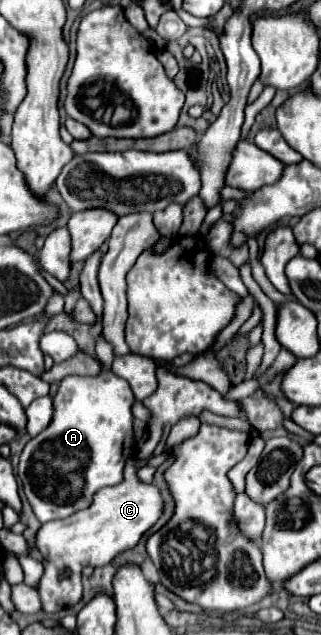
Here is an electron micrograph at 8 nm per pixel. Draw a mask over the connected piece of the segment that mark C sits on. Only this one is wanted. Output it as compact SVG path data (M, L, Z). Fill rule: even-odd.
M134 456L126 460L124 480L118 486L102 488L94 494L94 502L68 518L52 520L40 526L36 548L44 554L44 574L36 584L44 612L56 612L78 604L82 598L82 568L106 566L114 556L138 544L140 536L160 518L162 498L158 488L146 486L136 478Z

